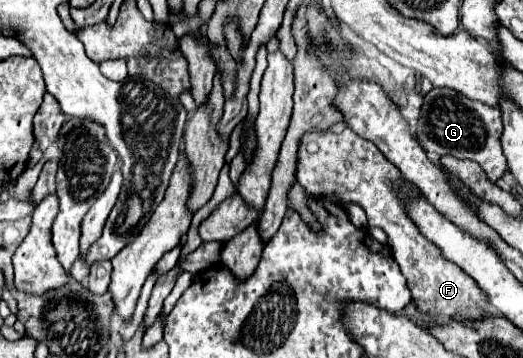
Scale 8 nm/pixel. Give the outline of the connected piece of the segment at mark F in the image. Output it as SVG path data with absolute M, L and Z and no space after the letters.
M345 129L343 133L335 135L335 133L309 133L303 137L303 143L299 147L299 161L297 161L297 181L301 183L301 187L315 195L337 195L341 205L345 207L349 201L359 203L369 219L369 227L381 227L387 235L389 235L389 249L393 249L393 257L401 267L401 273L407 279L407 285L411 289L413 295L413 303L417 305L417 309L421 313L429 313L429 303L431 307L445 319L455 319L455 321L479 321L481 317L489 315L485 311L485 307L489 305L489 299L485 297L485 293L481 291L481 287L465 273L461 271L461 267L457 267L455 263L447 261L441 255L441 249L431 243L427 237L421 237L421 231L417 229L417 225L413 223L413 219L409 219L409 213L405 211L407 207L407 197L417 197L419 189L407 181L405 177L401 177L401 171L389 163L383 153L371 143L371 141L363 141L363 137L357 137L357 133L353 133L353 129Z

